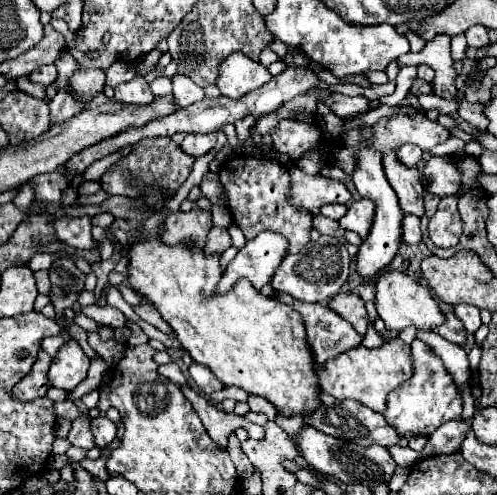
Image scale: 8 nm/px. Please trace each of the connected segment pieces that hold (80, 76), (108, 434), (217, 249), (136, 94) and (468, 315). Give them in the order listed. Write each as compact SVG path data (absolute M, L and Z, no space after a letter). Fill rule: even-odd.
M79 69L71 77L71 87L77 99L89 103L105 87L105 73L101 69Z
M97 417L97 419L91 421L91 431L95 435L95 443L99 447L107 447L115 439L117 425L107 417Z
M213 227L211 235L207 237L207 247L203 251L205 251L205 255L219 255L229 247L231 247L231 237L229 237L227 229Z
M137 75L131 81L115 87L115 99L125 101L125 103L151 103L155 97L153 97L145 77Z
M455 305L453 311L463 321L463 325L467 327L469 333L475 333L481 327L481 317L479 317L479 309L477 307L471 307L471 305Z

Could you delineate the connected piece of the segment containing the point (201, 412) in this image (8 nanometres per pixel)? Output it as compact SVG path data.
M181 385L181 391L187 399L191 399L191 405L193 409L197 411L197 415L201 417L209 437L213 439L213 443L216 444L221 450L226 450L228 445L229 433L233 433L237 427L245 427L249 435L253 435L255 439L263 439L265 437L265 431L263 427L259 425L253 425L249 421L245 421L243 417L231 413L231 415L223 415L223 411L219 411L217 407L209 405L205 397L201 397L199 393L195 393L189 385Z

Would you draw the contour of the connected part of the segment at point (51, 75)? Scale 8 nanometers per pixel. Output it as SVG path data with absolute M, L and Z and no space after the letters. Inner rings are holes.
M45 65L45 67L39 67L35 69L31 75L29 75L29 81L31 83L39 83L43 87L47 87L49 83L53 83L57 79L57 69L55 65Z

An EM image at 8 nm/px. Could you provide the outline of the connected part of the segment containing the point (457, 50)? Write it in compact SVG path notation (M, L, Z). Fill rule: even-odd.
M457 35L451 39L451 55L455 61L465 61L467 59L467 41L465 41L465 35Z

